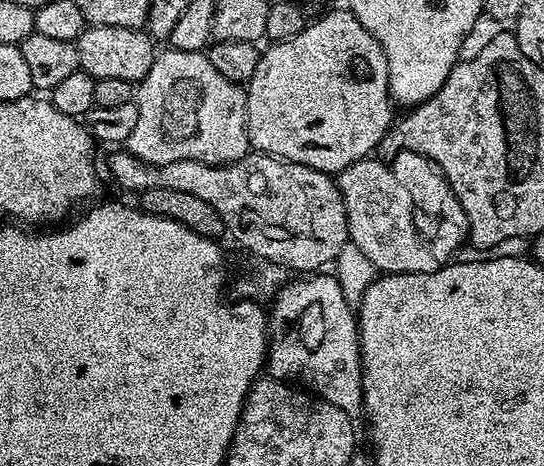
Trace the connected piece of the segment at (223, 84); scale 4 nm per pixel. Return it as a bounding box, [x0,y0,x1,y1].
[128,50,251,165]

